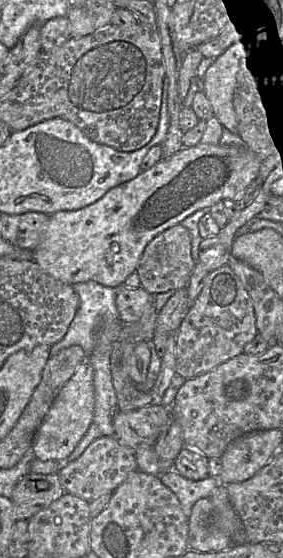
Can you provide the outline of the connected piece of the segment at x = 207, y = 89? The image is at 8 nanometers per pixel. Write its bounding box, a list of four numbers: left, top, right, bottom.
[202,42,245,133]

